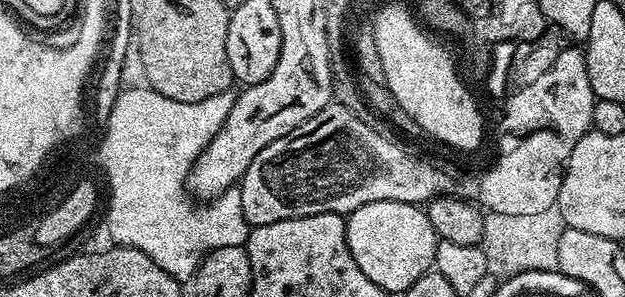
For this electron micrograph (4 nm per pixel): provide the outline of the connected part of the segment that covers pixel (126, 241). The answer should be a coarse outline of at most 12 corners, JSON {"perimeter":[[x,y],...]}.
{"perimeter":[[237,93],[111,101],[108,232],[187,281],[248,243],[239,191],[200,220],[188,171]]}

